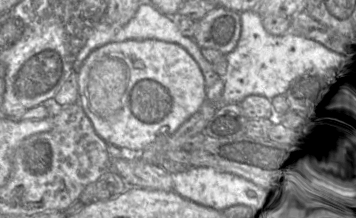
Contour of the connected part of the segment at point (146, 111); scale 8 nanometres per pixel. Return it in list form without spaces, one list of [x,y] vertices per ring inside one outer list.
[[[157,39],[107,43],[93,50],[78,70],[78,103],[96,133],[110,145],[141,152],[161,136],[170,136],[207,98],[204,75],[194,58],[180,45]]]

